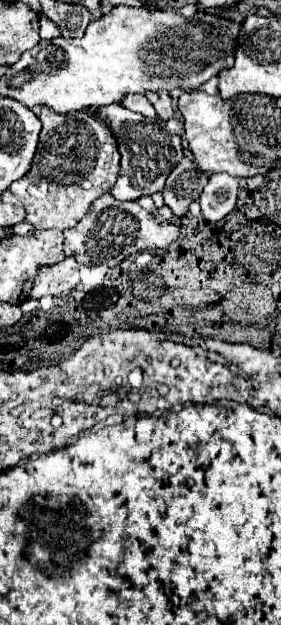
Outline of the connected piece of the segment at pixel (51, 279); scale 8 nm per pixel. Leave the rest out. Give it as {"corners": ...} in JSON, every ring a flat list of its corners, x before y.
{"corners":[[66,258,54,266,42,266,38,270,30,296,28,298,42,298,42,296,62,296,68,294,80,282,80,266,74,258]]}

